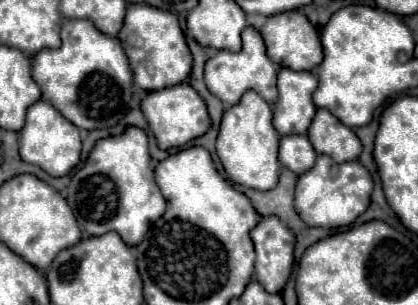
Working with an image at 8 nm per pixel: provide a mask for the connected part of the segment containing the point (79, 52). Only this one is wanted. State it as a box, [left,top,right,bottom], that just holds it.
[33,20,133,130]

